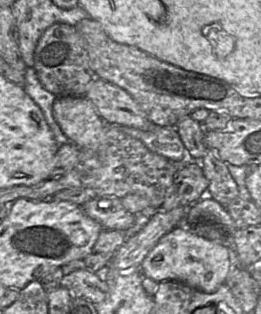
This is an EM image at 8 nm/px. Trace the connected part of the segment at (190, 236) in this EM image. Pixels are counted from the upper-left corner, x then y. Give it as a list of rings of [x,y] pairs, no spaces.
[[[180,224],[164,235],[140,264],[142,275],[157,283],[182,282],[205,293],[213,293],[224,284],[231,269],[228,247],[196,234],[193,225]]]

